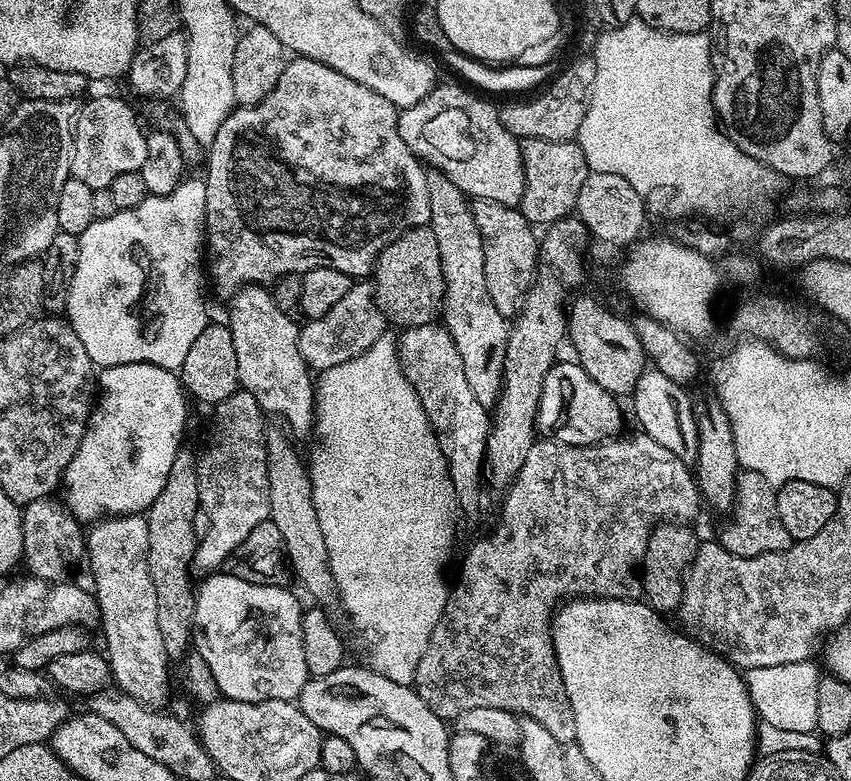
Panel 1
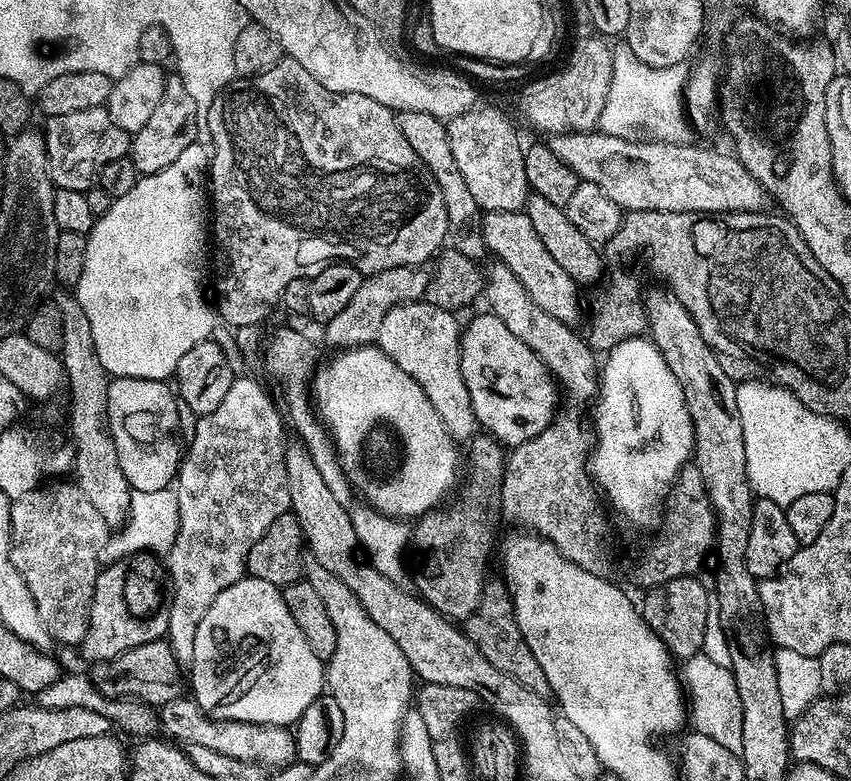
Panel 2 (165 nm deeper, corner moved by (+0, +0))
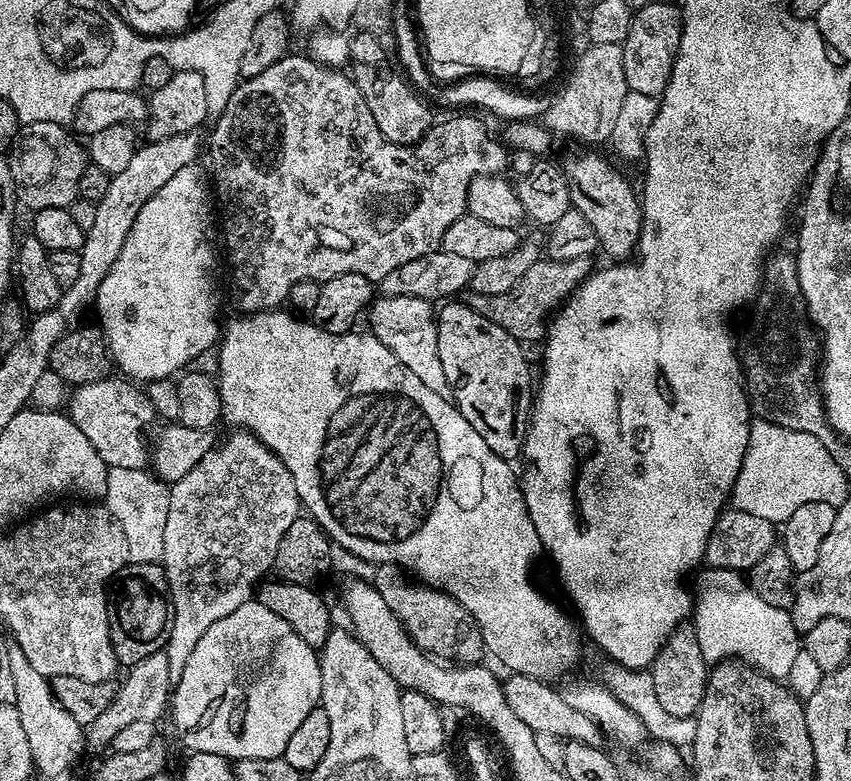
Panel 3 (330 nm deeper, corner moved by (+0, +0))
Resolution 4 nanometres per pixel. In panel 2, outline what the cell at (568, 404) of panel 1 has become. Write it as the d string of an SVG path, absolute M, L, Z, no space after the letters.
M485 314L476 316L469 324L463 325L460 334L460 369L462 382L470 392L470 406L474 406L477 425L501 446L517 448L522 442L530 442L530 438L542 434L542 430L552 424L562 400L556 381L552 379L538 354L534 354L534 350L530 350L526 342L518 342L518 338L514 338L514 334L510 334L510 330L502 326L502 318Z

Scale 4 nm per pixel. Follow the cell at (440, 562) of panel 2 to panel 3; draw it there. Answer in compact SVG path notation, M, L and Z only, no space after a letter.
M378 564L371 571L371 584L394 614L403 620L404 628L423 652L458 664L478 664L485 659L484 639L475 618L449 592L430 588L423 582L413 582L395 564Z

